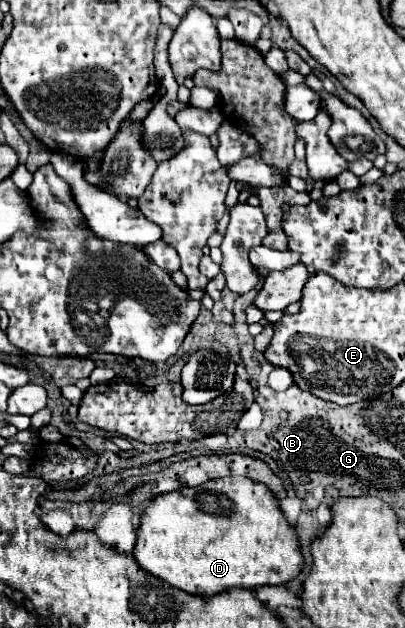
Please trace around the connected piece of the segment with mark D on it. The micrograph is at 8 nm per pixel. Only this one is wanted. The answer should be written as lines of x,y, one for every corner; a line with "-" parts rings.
247,477
209,479
197,487
181,487
157,495
141,515
133,557
137,565
153,577
203,597
231,587
251,589
259,585
281,585
295,579
303,565
297,533
281,515
277,499
263,483
255,483

